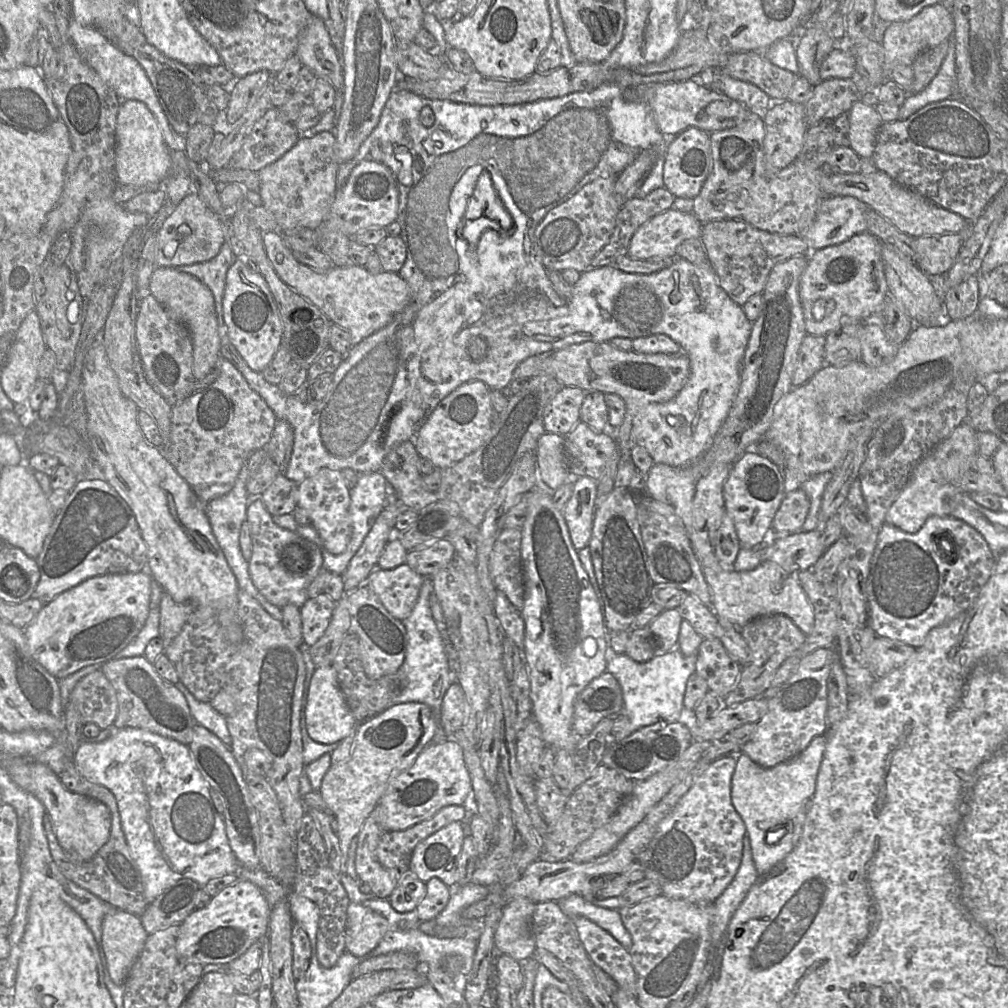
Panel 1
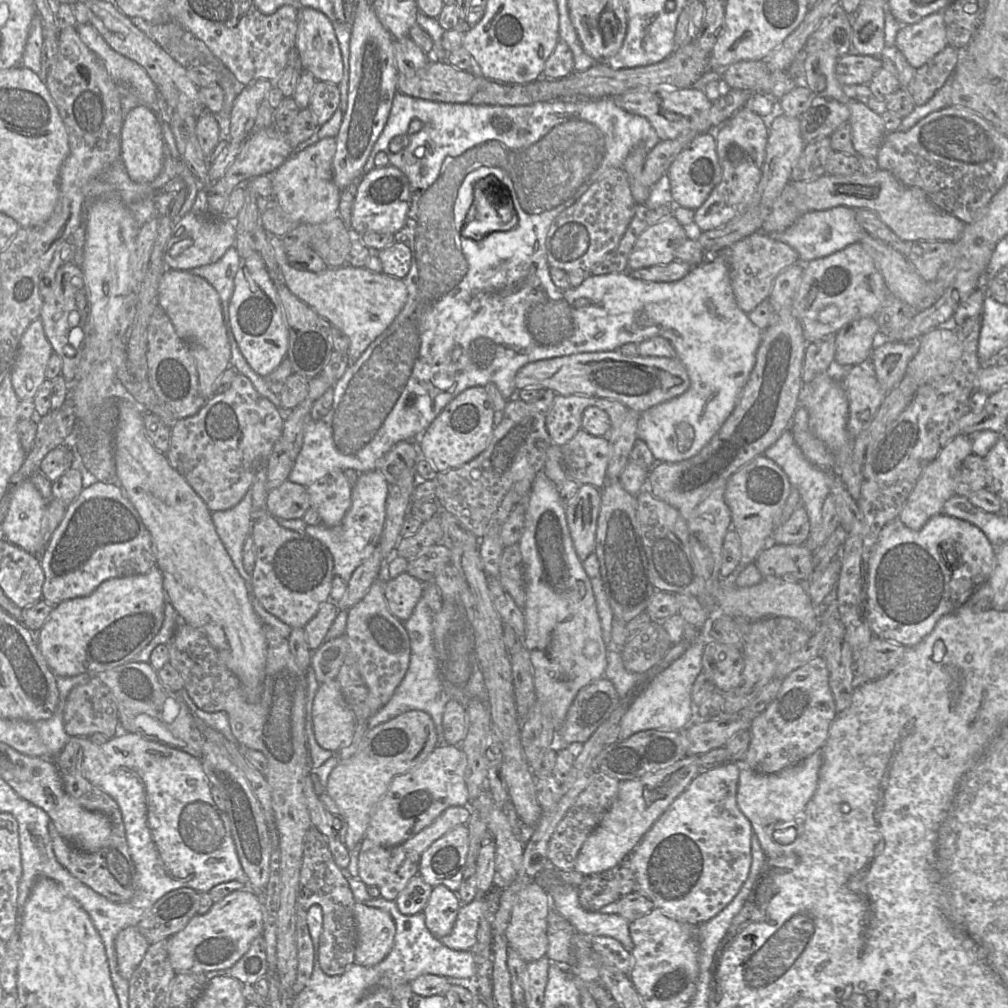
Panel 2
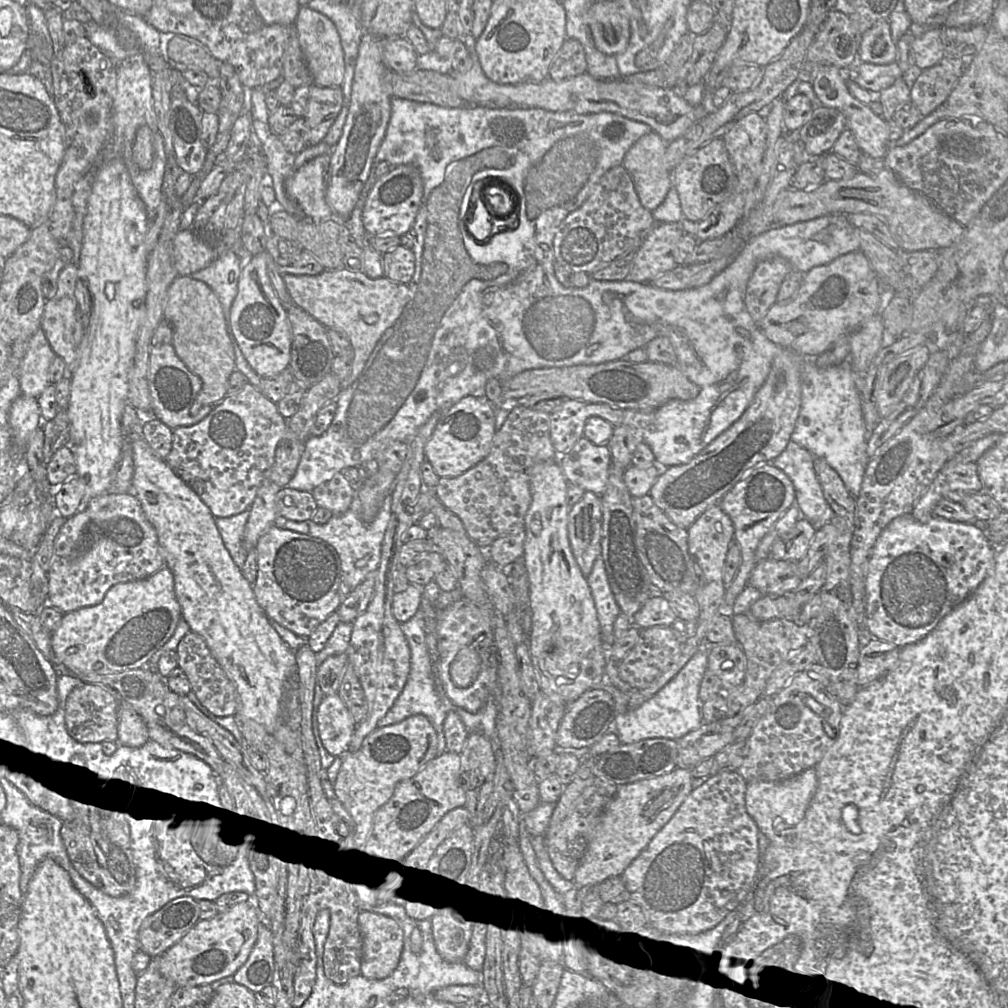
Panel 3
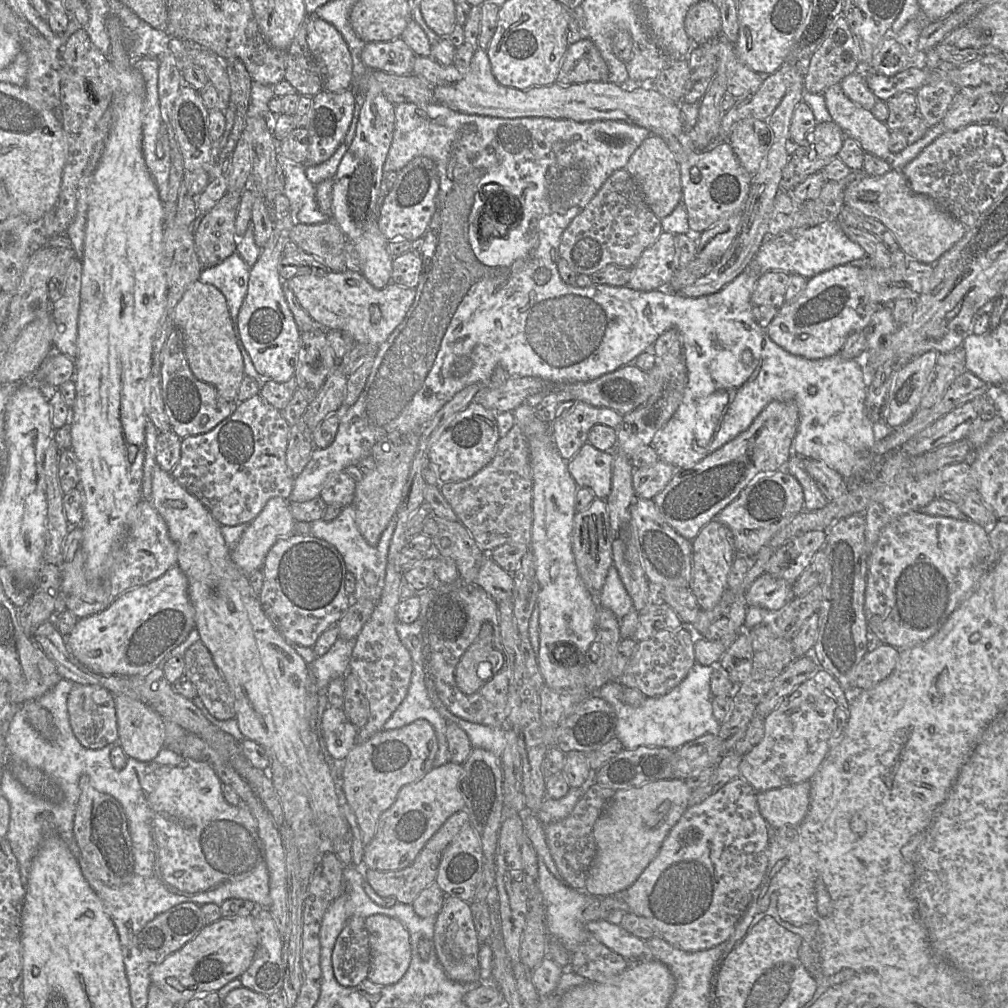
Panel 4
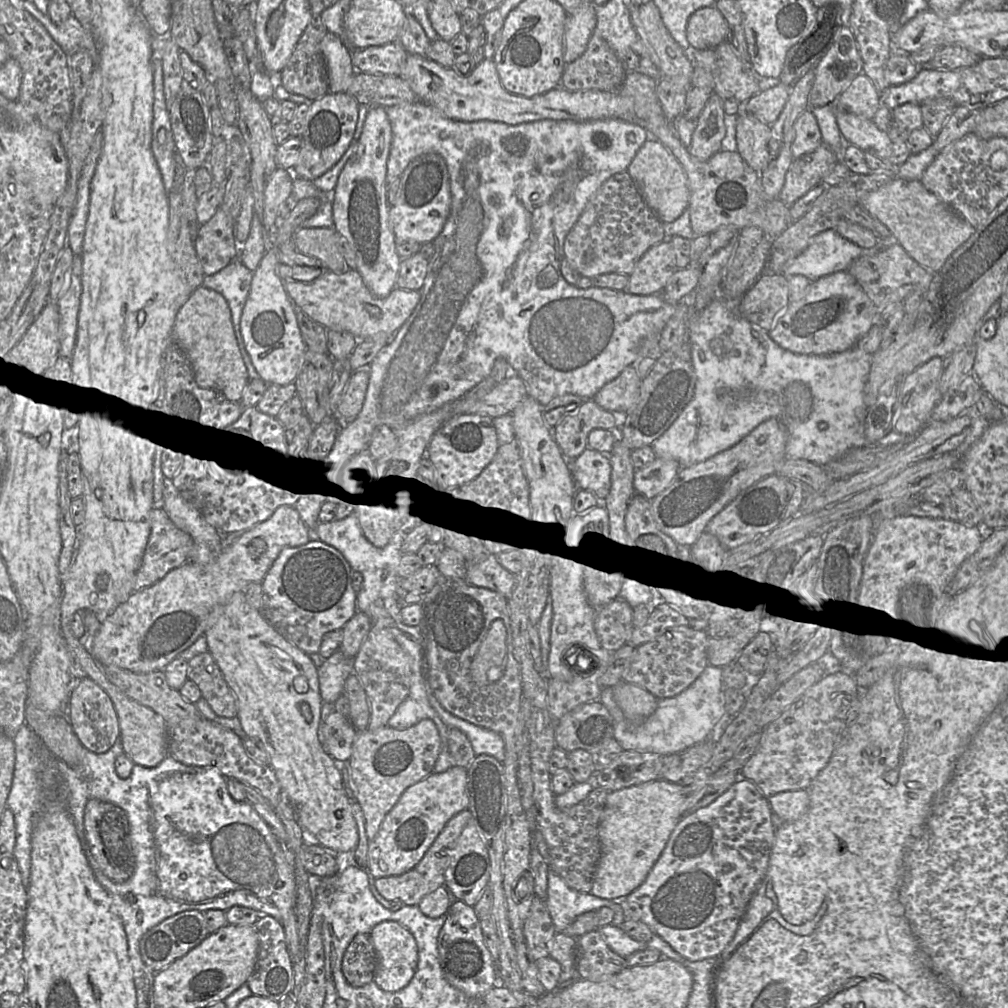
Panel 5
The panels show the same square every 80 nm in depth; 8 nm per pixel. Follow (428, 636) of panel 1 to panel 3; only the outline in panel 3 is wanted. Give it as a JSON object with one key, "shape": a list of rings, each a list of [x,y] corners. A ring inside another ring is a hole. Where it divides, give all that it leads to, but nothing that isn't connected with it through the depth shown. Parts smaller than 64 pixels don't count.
{"shape":[[[419,608],[415,615],[407,622],[401,623],[400,627],[410,648],[410,671],[402,692],[386,715],[379,720],[378,728],[399,723],[412,715],[425,715],[430,720],[437,733],[437,753],[440,755],[447,751],[443,725],[448,710],[435,690],[432,663],[426,644],[423,610]]]}

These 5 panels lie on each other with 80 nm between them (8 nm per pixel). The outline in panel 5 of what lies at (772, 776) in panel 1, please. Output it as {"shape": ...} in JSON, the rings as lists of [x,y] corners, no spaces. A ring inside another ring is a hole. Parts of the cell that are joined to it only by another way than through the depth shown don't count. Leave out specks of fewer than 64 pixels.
{"shape":[[[807,790],[785,791],[767,798],[772,813],[783,823],[798,820],[809,807]]]}

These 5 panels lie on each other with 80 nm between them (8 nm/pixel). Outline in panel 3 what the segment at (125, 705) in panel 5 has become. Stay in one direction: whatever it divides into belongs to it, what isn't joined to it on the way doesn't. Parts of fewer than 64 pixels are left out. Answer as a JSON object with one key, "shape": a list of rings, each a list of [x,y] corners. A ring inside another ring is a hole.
{"shape":[[[119,703],[117,728],[120,745],[138,748],[150,740],[144,719],[134,709]]]}

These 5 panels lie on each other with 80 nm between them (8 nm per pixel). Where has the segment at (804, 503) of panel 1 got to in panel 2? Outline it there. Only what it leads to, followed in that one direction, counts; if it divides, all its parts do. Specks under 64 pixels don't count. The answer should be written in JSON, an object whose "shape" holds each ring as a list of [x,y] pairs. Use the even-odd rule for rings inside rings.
{"shape":[[[799,503],[790,518],[775,528],[772,533],[774,544],[803,545],[810,535],[810,523],[806,509]]]}

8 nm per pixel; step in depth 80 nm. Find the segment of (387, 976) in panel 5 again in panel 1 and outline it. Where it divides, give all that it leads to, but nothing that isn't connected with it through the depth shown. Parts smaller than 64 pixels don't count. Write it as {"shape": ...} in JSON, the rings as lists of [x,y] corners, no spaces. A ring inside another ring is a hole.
{"shape":[[[350,902],[347,909],[346,949],[356,957],[369,956],[389,930],[388,920],[381,914]]]}

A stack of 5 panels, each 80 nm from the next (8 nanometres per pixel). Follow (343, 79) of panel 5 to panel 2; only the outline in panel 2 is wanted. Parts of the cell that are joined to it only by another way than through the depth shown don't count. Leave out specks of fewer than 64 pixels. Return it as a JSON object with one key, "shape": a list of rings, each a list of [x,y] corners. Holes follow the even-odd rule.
{"shape":[[[300,7],[295,46],[303,68],[310,71],[317,81],[339,85],[344,74],[343,58],[332,22],[324,13],[310,7]]]}

